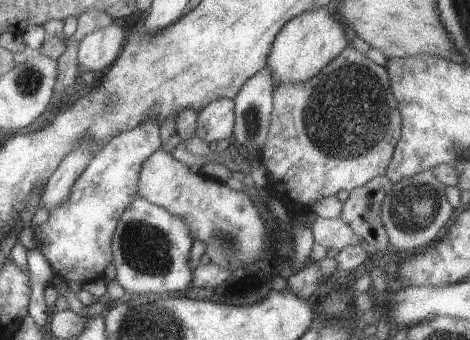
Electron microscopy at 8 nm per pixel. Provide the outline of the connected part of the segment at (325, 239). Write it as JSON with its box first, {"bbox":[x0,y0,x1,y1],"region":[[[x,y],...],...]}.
{"bbox":[310,217,361,250],"region":[[[316,217],[310,224],[313,241],[324,246],[340,250],[346,246],[356,246],[361,238],[350,230],[340,219],[323,219]]]}

